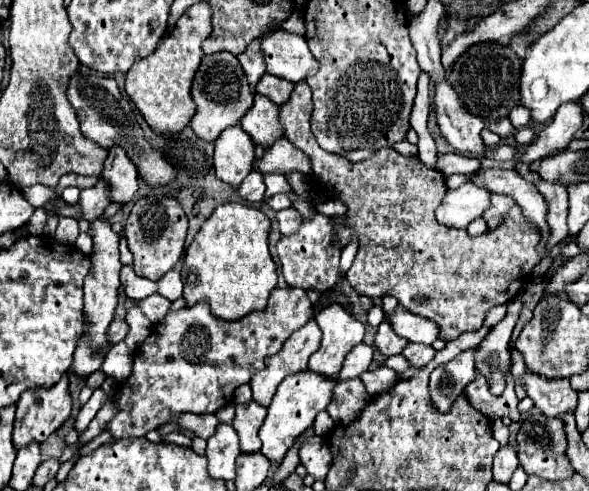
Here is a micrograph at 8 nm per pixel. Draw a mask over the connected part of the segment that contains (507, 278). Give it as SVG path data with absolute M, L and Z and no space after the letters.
M300 81L294 85L288 103L280 105L280 123L284 135L288 135L288 139L310 157L312 175L306 177L308 183L314 187L316 195L342 199L346 205L344 215L330 217L334 223L332 245L342 251L352 237L358 237L358 253L346 275L346 279L358 293L368 295L370 299L382 299L384 295L396 297L398 303L410 313L436 321L440 325L442 339L450 341L466 331L478 331L490 307L508 303L522 291L522 287L530 279L532 267L540 261L540 257L536 255L534 249L534 245L538 243L538 231L520 215L518 205L510 211L508 219L498 229L486 231L484 235L470 239L466 231L450 229L436 221L434 215L436 207L442 203L442 197L446 195L448 189L444 175L440 171L428 169L418 157L400 155L392 147L384 147L374 157L364 159L360 163L352 163L346 157L328 153L318 145L310 129L310 117L312 117L312 91L306 81Z

